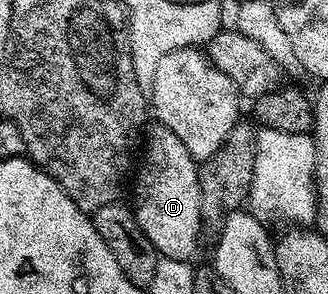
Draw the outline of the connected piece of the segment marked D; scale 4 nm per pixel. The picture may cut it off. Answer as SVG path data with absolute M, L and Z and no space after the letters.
M162 123L149 125L144 138L138 162L140 166L138 168L137 165L134 174L136 186L132 206L137 222L159 257L172 262L189 261L204 228L200 212L197 161L181 143L180 136Z

